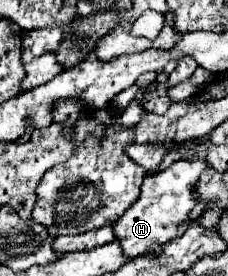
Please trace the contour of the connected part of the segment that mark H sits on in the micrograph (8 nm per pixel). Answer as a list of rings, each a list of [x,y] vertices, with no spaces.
[[[202,158],[176,160],[170,168],[144,178],[140,198],[114,224],[114,232],[118,232],[116,238],[122,242],[122,250],[128,258],[136,258],[146,252],[160,252],[162,244],[182,234],[188,222],[188,214],[196,206],[196,184],[200,174],[208,168],[210,164]]]

